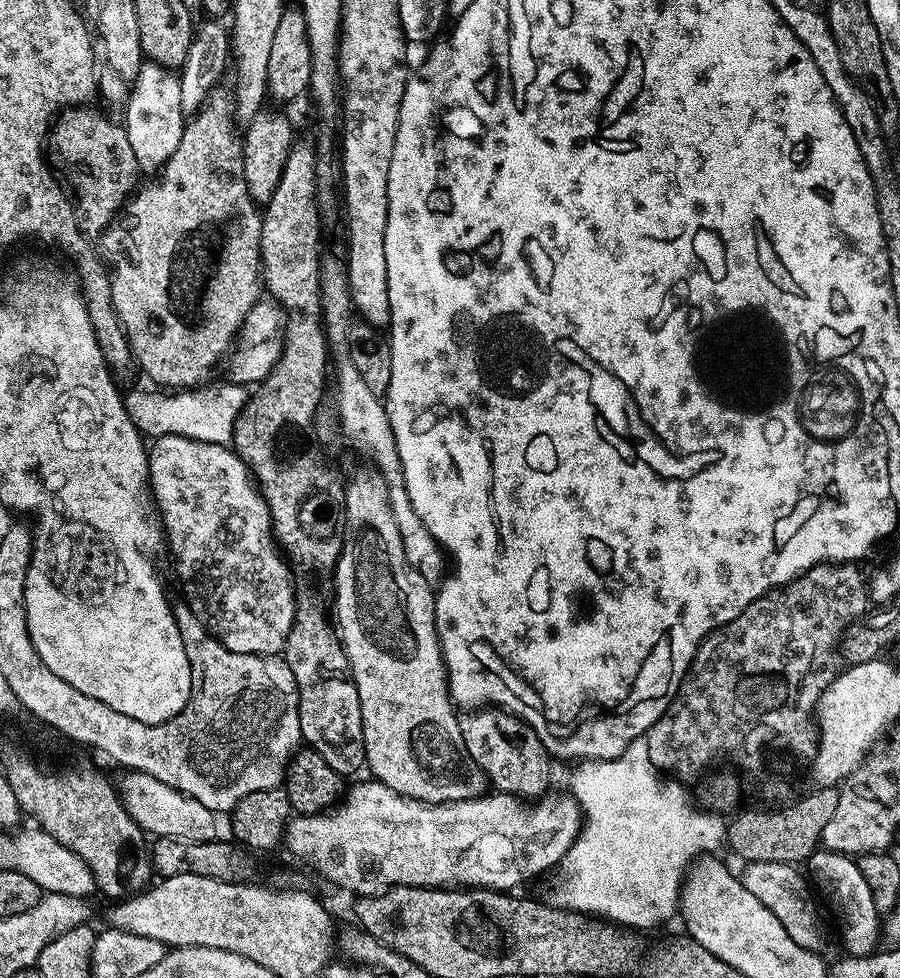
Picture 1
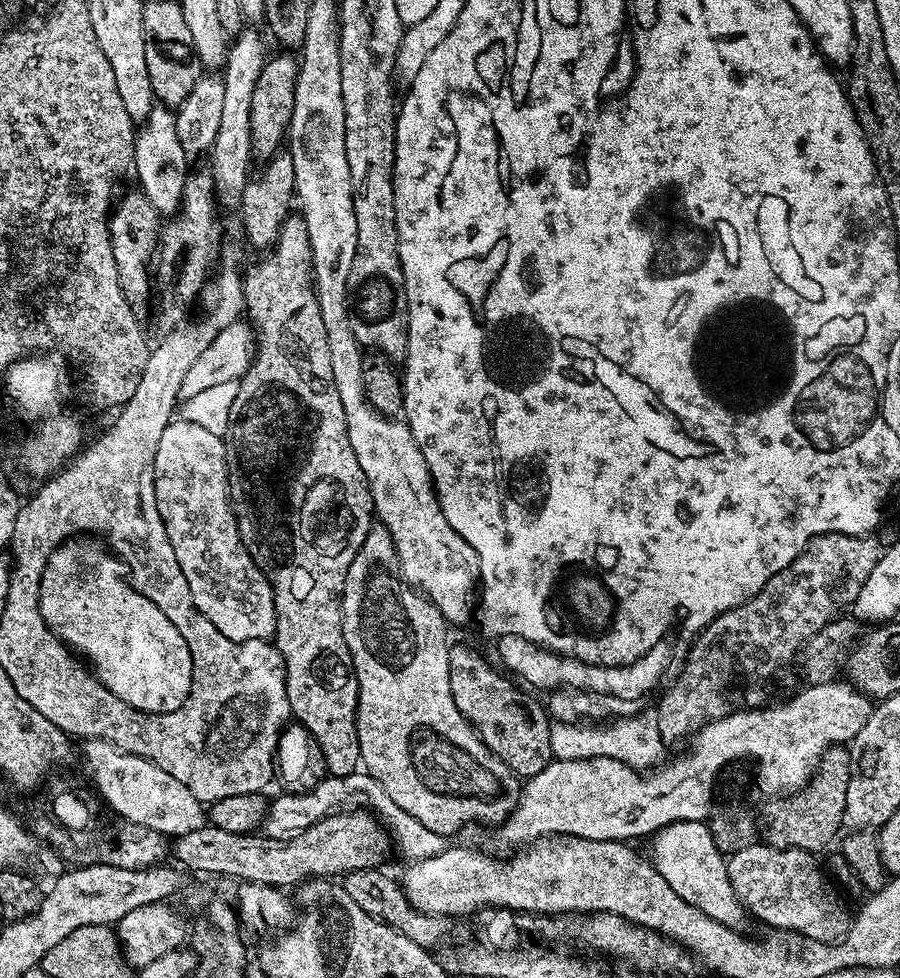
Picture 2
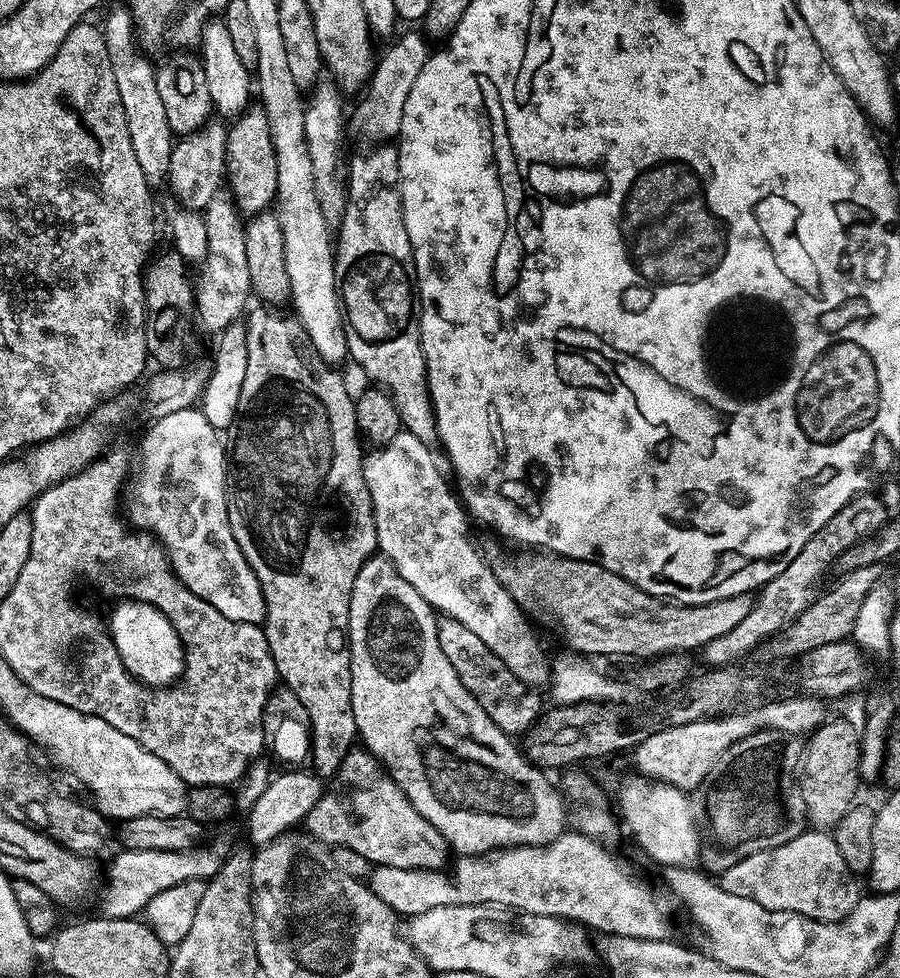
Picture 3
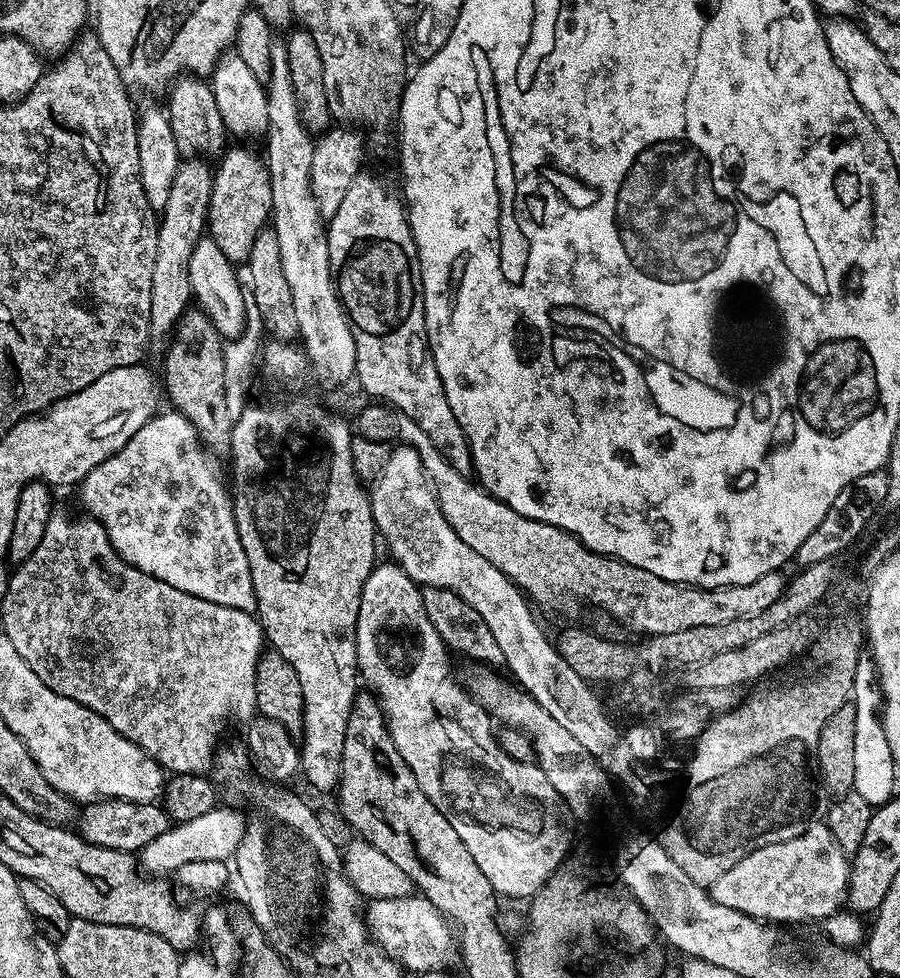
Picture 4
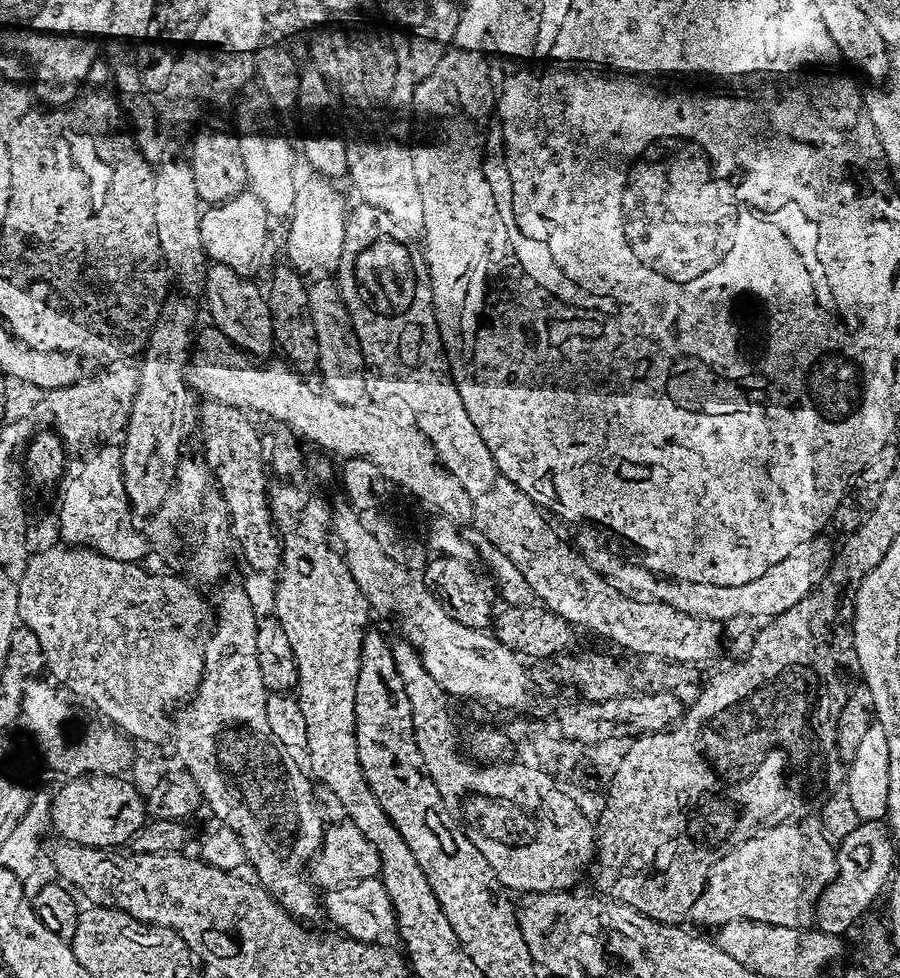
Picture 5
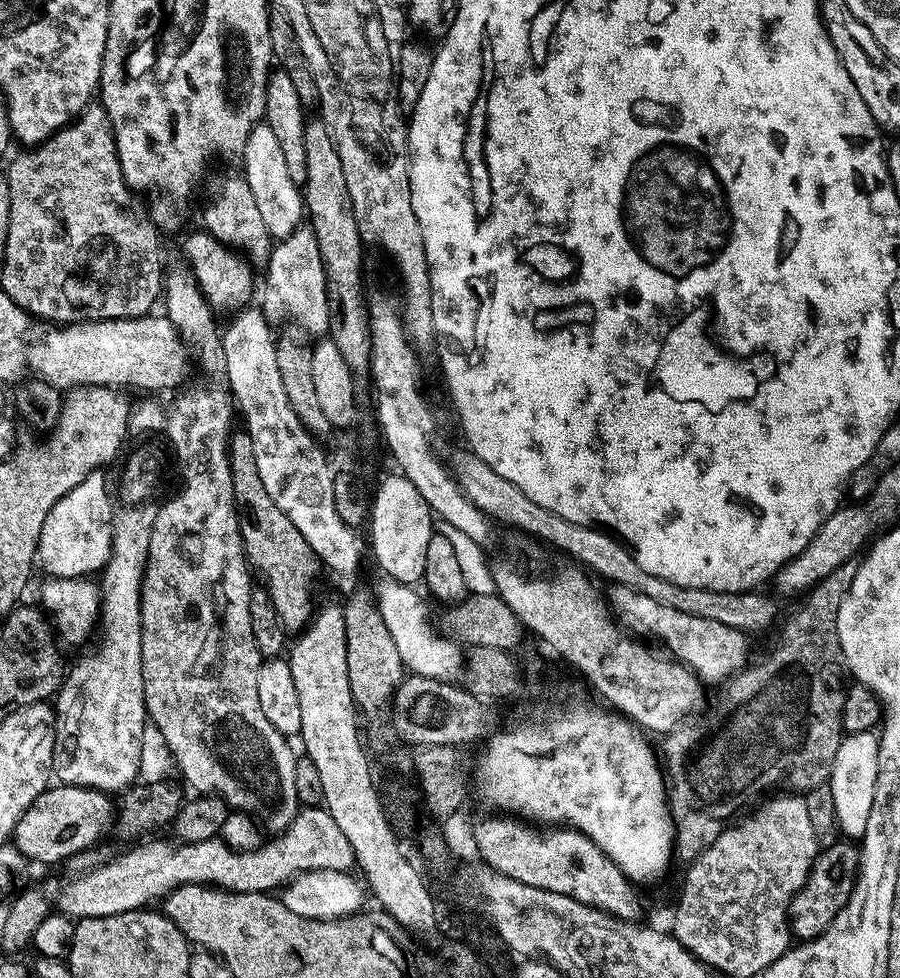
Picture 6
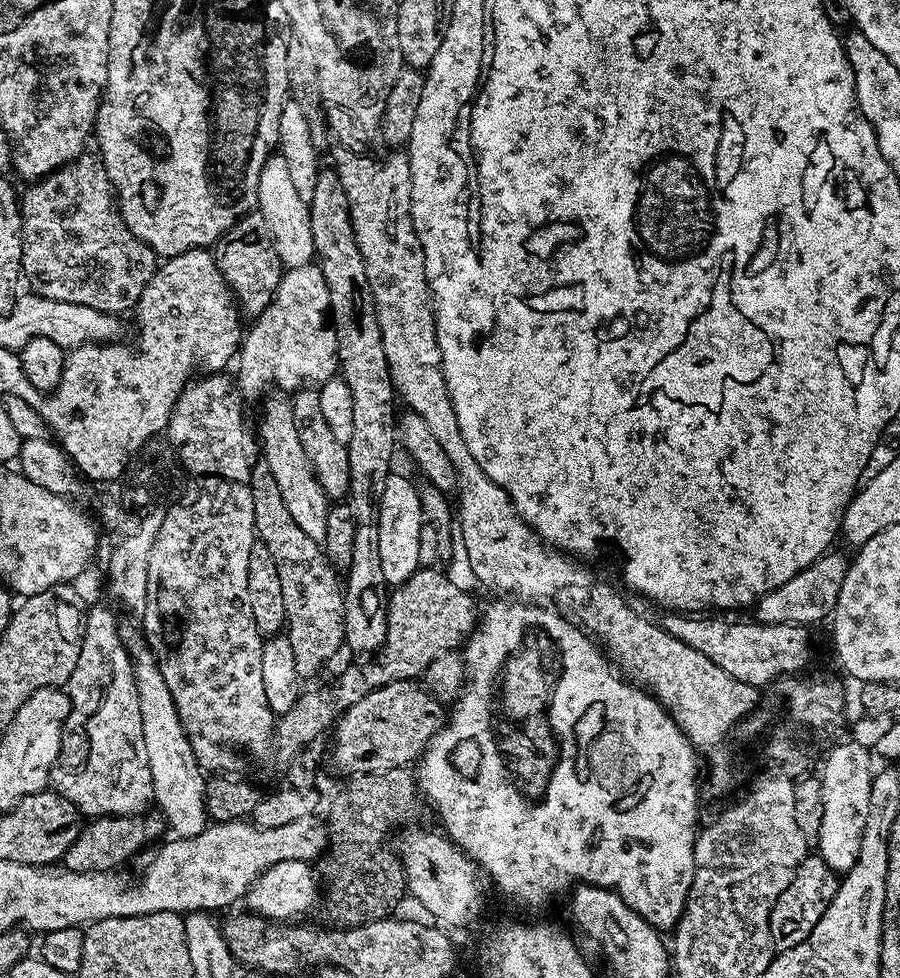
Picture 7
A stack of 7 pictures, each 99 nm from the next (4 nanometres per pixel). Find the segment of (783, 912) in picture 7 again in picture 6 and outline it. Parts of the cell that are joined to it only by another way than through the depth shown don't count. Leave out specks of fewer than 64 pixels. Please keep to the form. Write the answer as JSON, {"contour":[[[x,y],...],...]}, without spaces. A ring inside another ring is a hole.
{"contour":[[[837,842],[823,849],[812,864],[806,882],[788,904],[788,930],[797,941],[813,940],[828,929],[830,922],[846,906],[856,885],[856,872],[860,868],[860,850],[855,843]]]}

